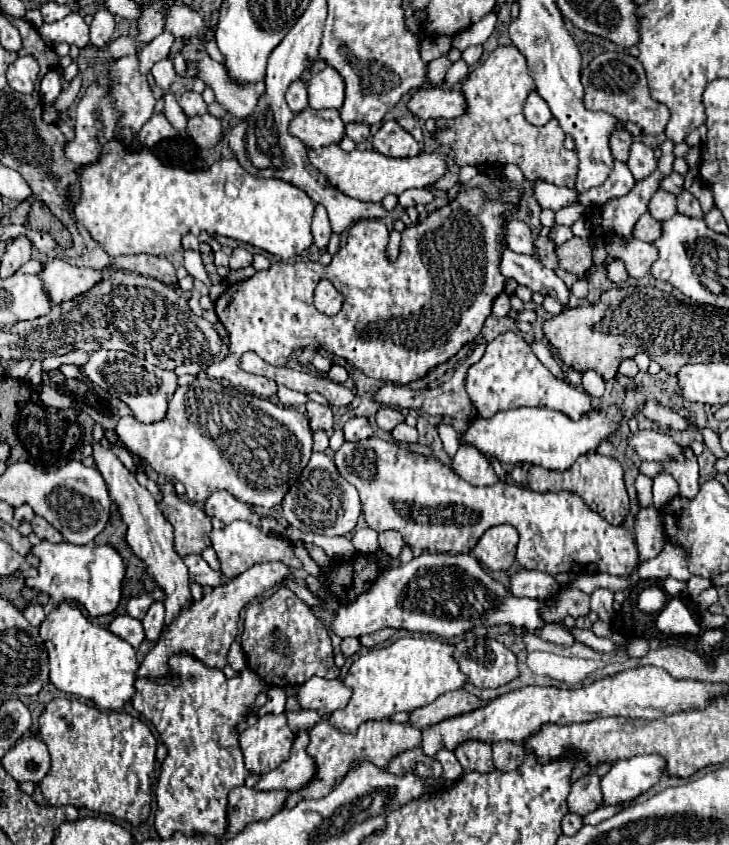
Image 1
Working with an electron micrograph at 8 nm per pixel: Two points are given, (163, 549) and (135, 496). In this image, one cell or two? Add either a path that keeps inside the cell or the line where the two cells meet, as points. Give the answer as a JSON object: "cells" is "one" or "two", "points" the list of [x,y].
{"cells":"one","points":[[152,519]]}

